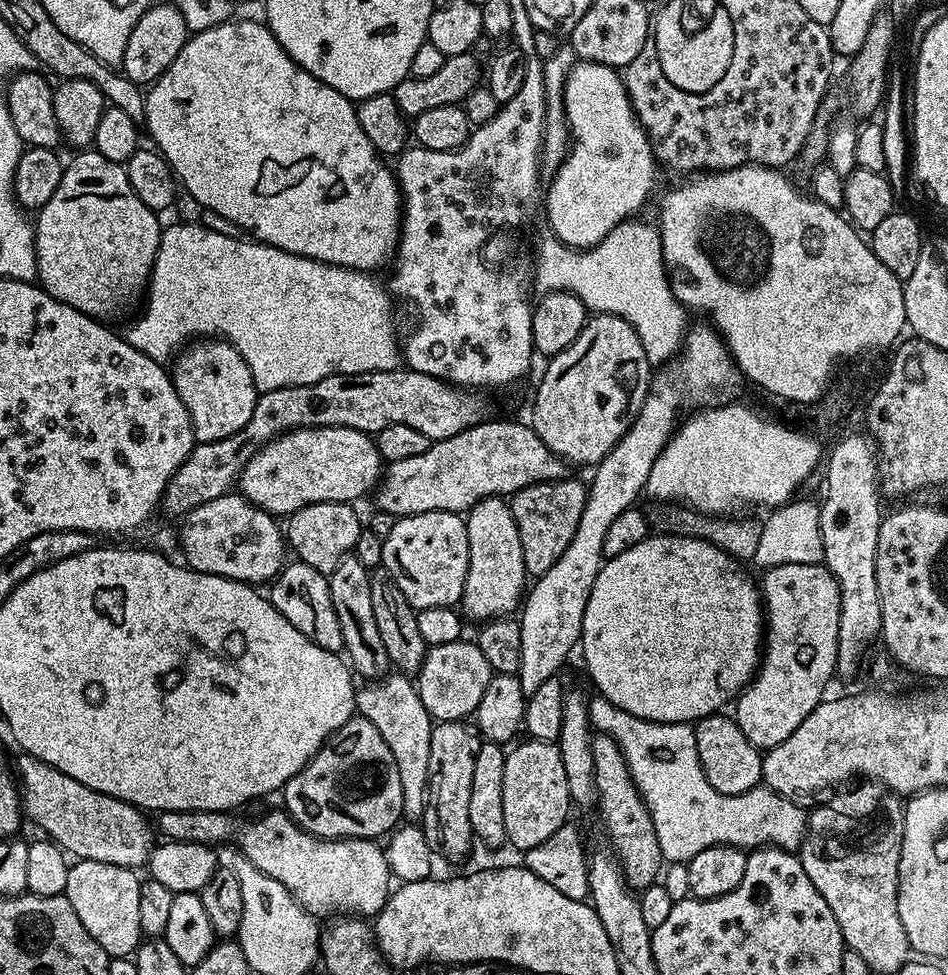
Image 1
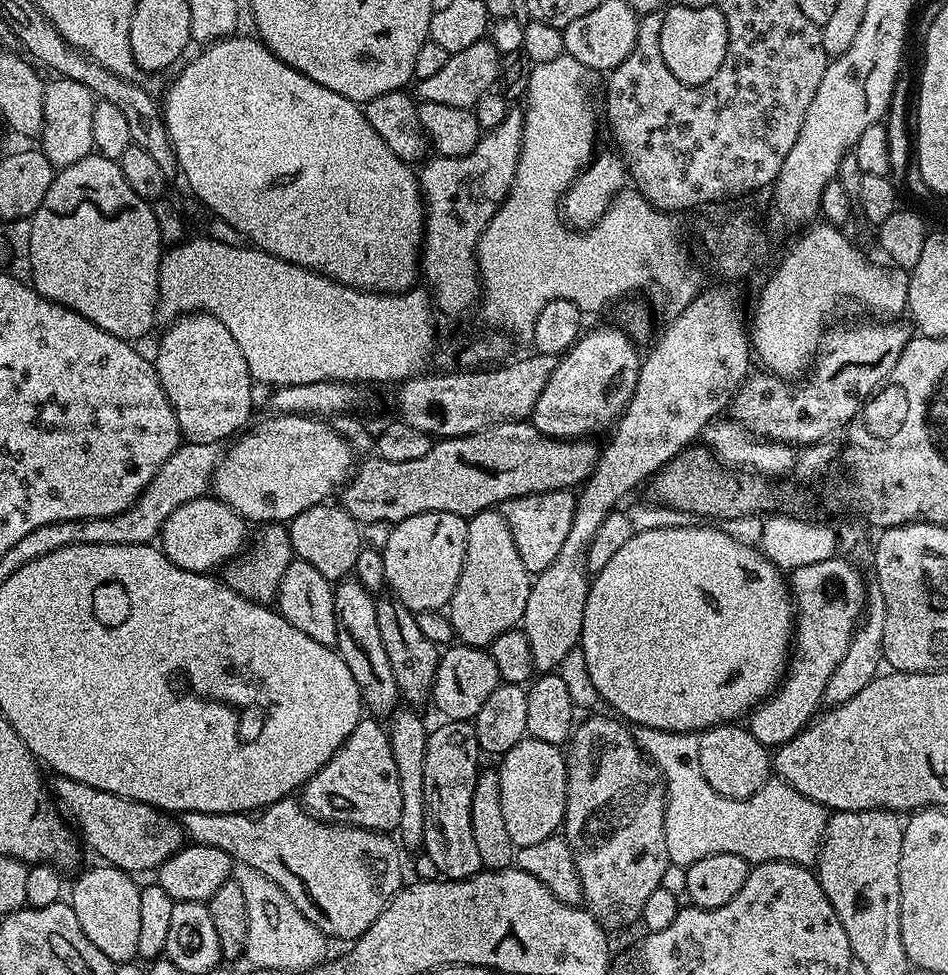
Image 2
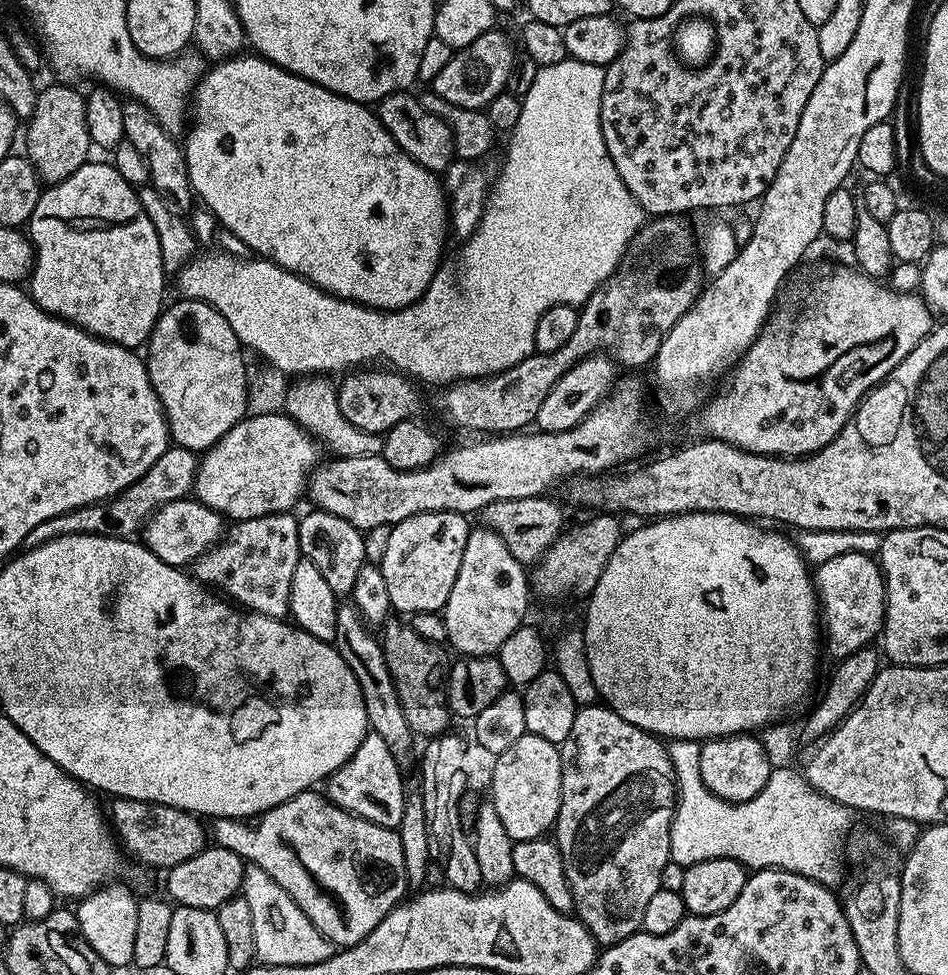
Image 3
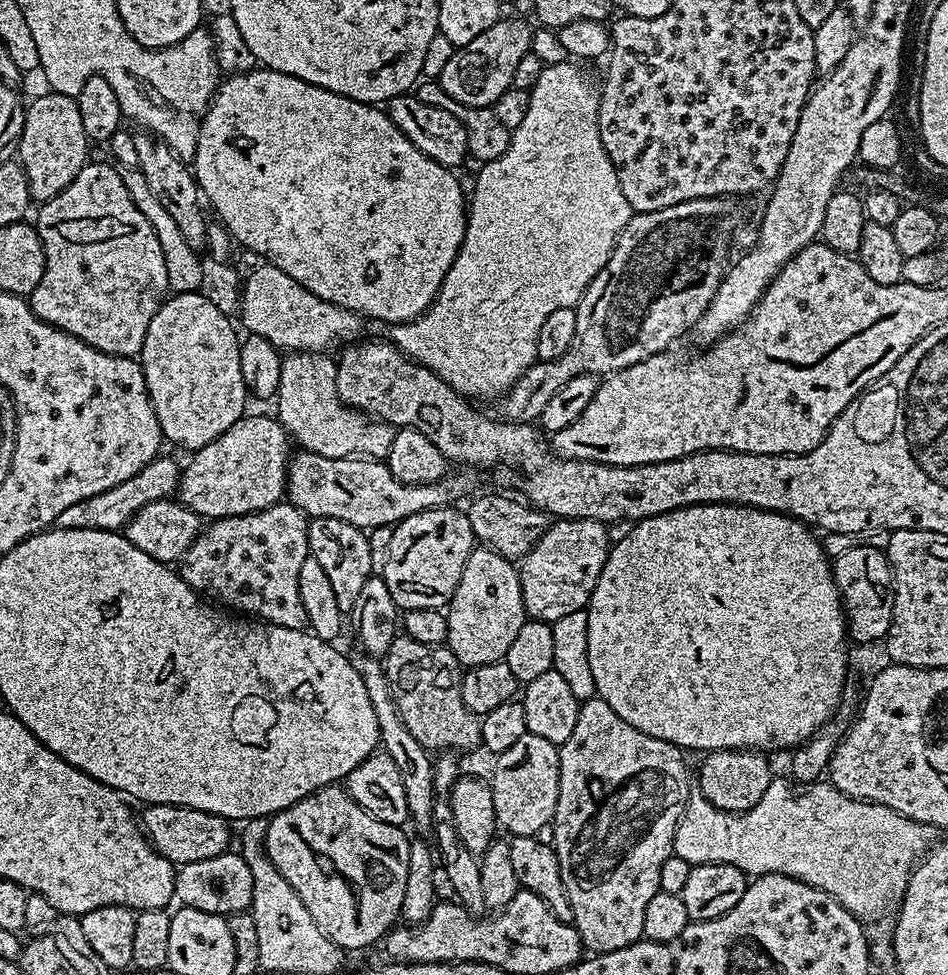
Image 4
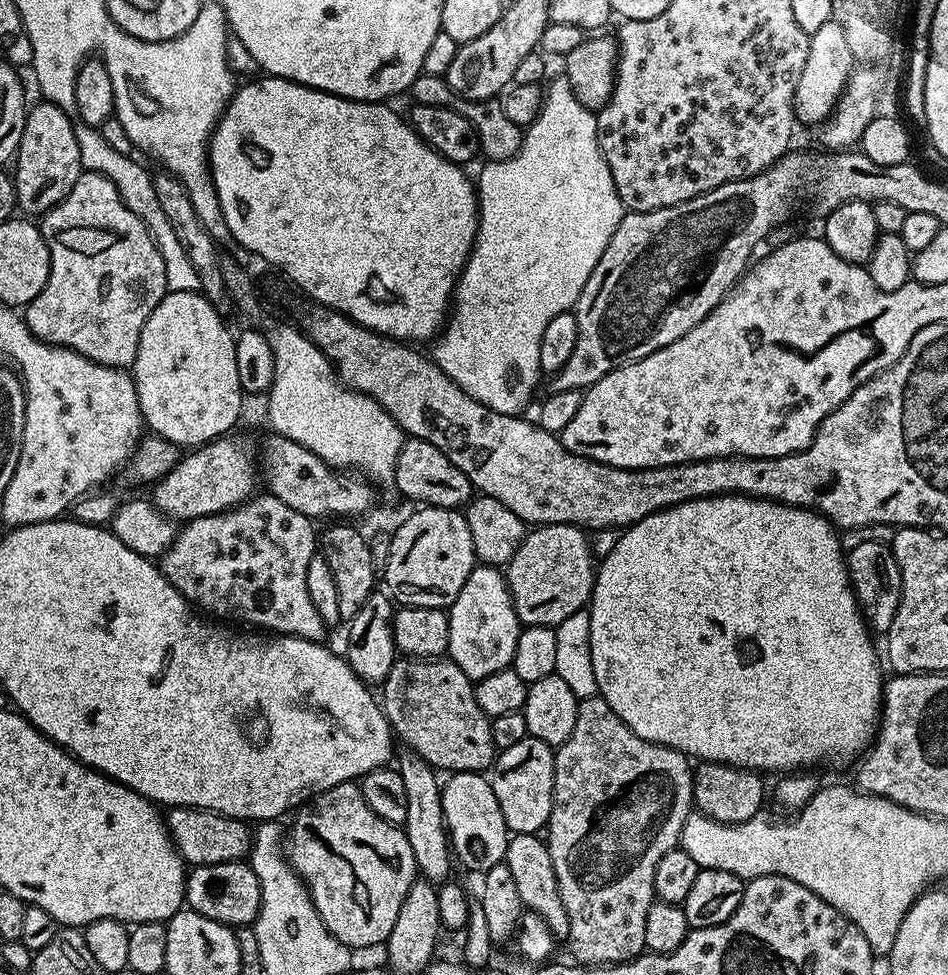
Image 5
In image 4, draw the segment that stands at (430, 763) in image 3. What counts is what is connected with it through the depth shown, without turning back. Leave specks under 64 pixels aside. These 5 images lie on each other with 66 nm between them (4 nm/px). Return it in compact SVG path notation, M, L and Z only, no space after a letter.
M448 752L439 755L435 759L434 784L437 800L432 812L434 823L432 835L434 834L436 840L434 846L442 867L442 872L444 868L443 875L445 879L450 881L455 899L462 904L463 908L467 910L470 915L474 918L480 918L487 913L488 909L485 906L485 899L482 893L482 876L479 859L472 855L466 846L462 844L462 840L460 840L460 836L458 836L455 824L453 823L450 801L445 798L449 795L451 788L460 776L457 760L459 759L455 755Z

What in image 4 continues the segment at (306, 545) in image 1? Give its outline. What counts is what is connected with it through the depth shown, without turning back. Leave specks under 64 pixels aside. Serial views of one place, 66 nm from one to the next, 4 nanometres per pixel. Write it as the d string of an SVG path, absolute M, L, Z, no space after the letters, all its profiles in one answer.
M313 516L308 522L308 551L311 556L318 558L318 563L330 581L338 610L351 614L356 608L358 594L362 594L362 586L366 586L366 582L372 577L367 535L361 529L350 526L350 522L342 522L342 518Z

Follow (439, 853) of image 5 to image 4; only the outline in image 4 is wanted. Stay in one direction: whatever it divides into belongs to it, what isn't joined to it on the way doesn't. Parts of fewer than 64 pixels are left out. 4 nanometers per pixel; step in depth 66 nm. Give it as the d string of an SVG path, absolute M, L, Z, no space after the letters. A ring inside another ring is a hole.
M363 650L351 653L350 659L354 670L362 678L362 686L366 686L366 694L370 698L370 706L374 706L374 718L378 718L378 730L380 731L379 747L390 758L394 758L394 766L402 774L402 787L406 789L406 806L408 807L408 820L418 831L426 833L433 827L432 812L434 810L437 795L434 784L434 760L429 749L424 748L406 730L406 722L398 714L398 706L394 706L391 698L390 682L387 681L385 665L375 656L369 656ZM429 756L429 757L428 757Z

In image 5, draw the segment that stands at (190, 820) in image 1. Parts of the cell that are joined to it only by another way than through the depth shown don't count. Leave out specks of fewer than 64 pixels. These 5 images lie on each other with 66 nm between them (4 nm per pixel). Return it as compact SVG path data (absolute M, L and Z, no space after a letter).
M356 782L327 788L291 820L286 828L288 862L308 887L330 934L353 950L383 945L398 922L406 890L418 878L403 827L374 814Z

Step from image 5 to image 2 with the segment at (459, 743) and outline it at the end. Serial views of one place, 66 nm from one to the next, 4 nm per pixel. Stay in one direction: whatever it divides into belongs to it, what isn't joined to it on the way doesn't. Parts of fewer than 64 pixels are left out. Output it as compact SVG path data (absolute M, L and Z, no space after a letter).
M389 598L379 599L376 603L375 613L378 617L378 630L381 633L382 646L389 655L390 666L393 667L394 682L398 682L398 690L401 697L412 704L420 704L427 701L432 695L432 683L436 667L440 661L441 649L430 638L418 630L418 622L415 615L401 600Z

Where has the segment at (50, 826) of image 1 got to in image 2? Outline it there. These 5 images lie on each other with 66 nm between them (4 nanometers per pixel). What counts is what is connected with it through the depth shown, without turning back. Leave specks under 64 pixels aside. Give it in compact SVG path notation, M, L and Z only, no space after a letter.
M56 778L53 781L50 784L51 795L70 820L72 815L71 823L83 847L85 844L94 855L101 856L105 865L121 868L129 874L148 871L151 873L186 843L179 819L146 802L127 800L106 790L98 790L94 786L79 784L77 780Z

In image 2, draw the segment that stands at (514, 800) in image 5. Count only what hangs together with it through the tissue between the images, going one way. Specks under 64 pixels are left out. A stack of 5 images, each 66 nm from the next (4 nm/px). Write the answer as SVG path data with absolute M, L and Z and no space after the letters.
M525 738L504 753L498 771L502 818L506 818L506 831L510 834L512 845L516 848L534 846L534 842L542 842L542 838L557 835L564 823L566 810L568 761L565 753L550 742Z

